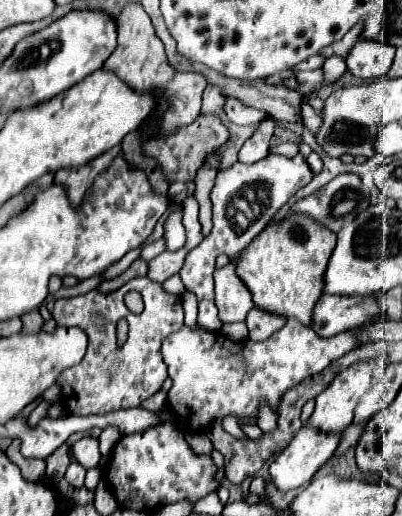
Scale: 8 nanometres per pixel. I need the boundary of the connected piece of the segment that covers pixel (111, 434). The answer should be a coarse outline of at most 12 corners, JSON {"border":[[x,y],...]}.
{"border":[[113,425],[99,435],[101,455],[111,455],[123,433]]}

